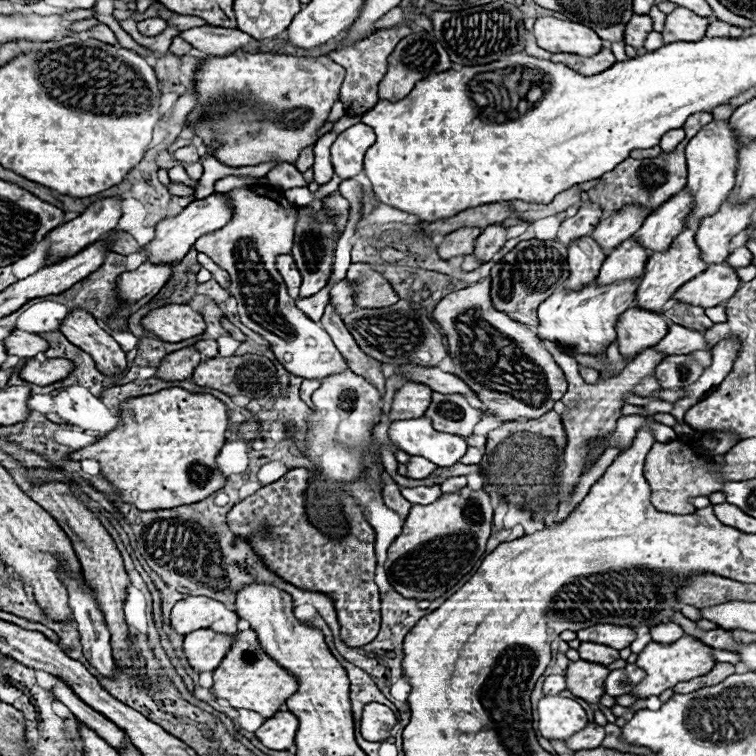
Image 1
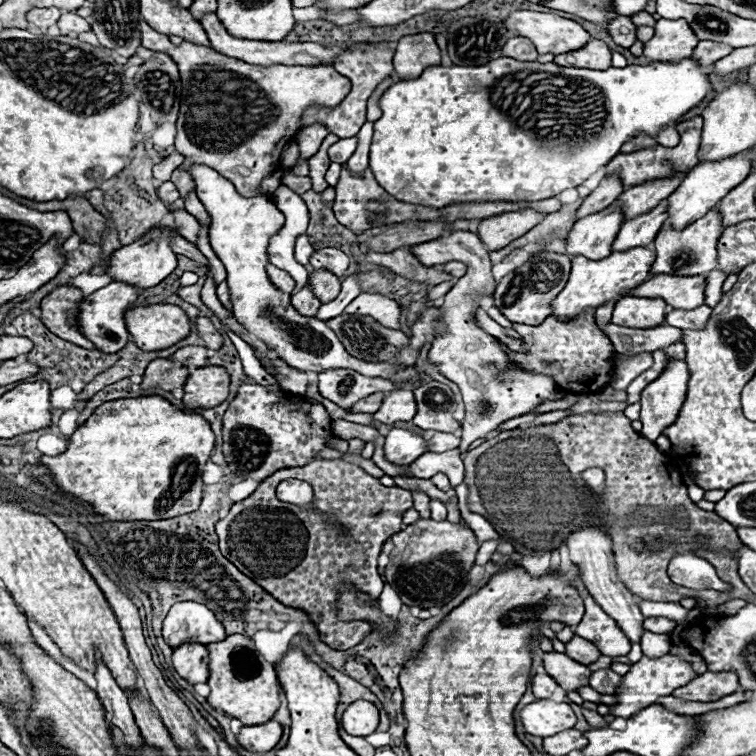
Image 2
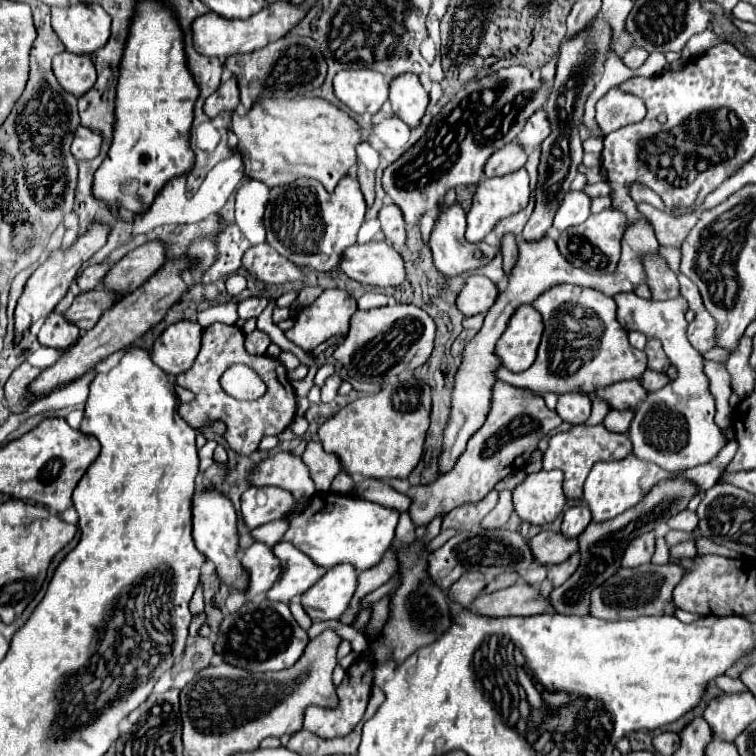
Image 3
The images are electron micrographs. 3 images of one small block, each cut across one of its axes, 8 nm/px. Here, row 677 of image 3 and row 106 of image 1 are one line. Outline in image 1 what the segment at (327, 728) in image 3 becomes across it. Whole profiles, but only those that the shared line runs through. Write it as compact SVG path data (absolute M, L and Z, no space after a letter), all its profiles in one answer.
M394 26L394 28L384 28L384 30L376 30L374 34L370 34L368 38L364 38L362 42L356 42L354 46L346 46L342 50L334 50L328 56L338 62L340 66L346 68L346 78L342 82L342 92L340 92L340 100L344 104L344 108L348 110L348 116L358 116L368 112L370 108L376 106L378 98L378 82L384 78L386 70L388 70L388 62L386 58L390 56L390 52L394 50L394 46L412 32L412 28L408 26Z

